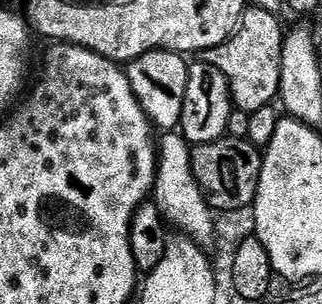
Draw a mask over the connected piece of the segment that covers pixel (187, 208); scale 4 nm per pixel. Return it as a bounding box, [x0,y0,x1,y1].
[153,132,216,243]

